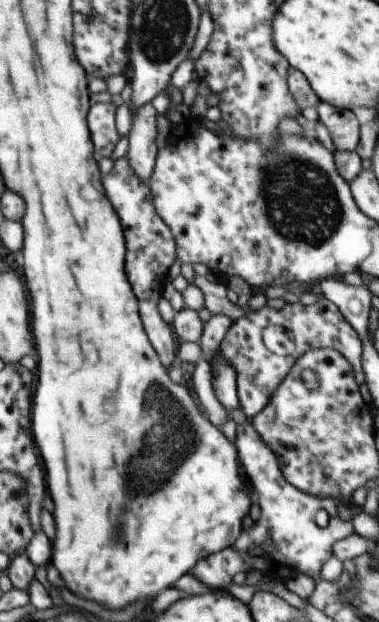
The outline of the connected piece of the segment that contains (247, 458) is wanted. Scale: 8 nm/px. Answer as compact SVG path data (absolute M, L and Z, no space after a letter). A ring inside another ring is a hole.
M250 421L236 426L234 446L237 446L239 462L247 482L258 496L260 515L248 530L242 530L238 541L199 561L194 569L190 570L190 575L207 588L224 592L227 592L236 573L246 574L251 570L259 571L264 577L281 583L295 578L298 574L318 582L320 568L332 557L332 544L353 534L350 521L338 518L338 507L349 507L348 503L342 503L336 498L310 496L290 486L281 473L277 456L258 437ZM318 510L328 513L328 524L324 528L319 528L314 523L314 515Z

